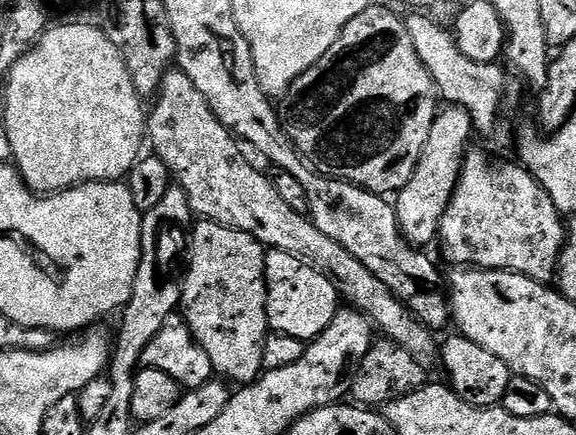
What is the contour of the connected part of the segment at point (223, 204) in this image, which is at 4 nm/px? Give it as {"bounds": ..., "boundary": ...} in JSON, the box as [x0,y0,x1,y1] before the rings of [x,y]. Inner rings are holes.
{"bounds":[148,68,435,356],"boundary":[[[171,68],[164,76],[152,105],[154,107],[148,110],[149,145],[154,145],[153,153],[170,169],[173,181],[184,188],[190,209],[199,219],[248,232],[263,247],[271,250],[292,252],[292,256],[302,258],[332,278],[341,297],[365,311],[373,325],[381,333],[382,330],[386,333],[383,335],[389,341],[419,356],[433,350],[435,353],[435,335],[395,298],[383,282],[376,280],[376,276],[372,276],[372,272],[368,272],[368,268],[364,268],[348,248],[320,232],[303,211],[290,208],[280,192],[276,192],[273,181],[265,178],[242,155],[239,139],[220,124],[208,100],[200,96],[200,88],[188,80],[186,73]]]}

